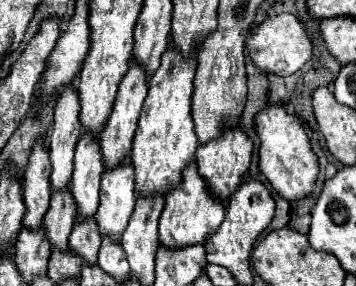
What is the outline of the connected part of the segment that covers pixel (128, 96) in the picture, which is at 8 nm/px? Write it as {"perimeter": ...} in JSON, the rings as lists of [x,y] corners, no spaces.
{"perimeter":[[[131,59],[127,75],[119,83],[119,91],[117,91],[117,97],[115,97],[115,103],[113,103],[113,111],[111,111],[111,115],[107,119],[107,125],[103,127],[103,131],[99,135],[101,137],[101,151],[103,151],[105,167],[111,169],[111,167],[119,165],[125,155],[129,155],[129,151],[131,151],[131,137],[135,135],[137,117],[139,117],[139,111],[141,111],[143,101],[147,97],[147,91],[149,91],[147,73],[141,69],[141,65],[137,61]]]}

